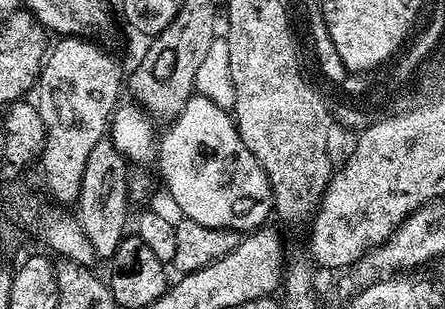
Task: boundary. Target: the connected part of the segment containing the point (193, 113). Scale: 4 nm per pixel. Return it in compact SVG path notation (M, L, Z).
M195 93L167 127L158 143L158 171L185 218L243 233L253 232L269 220L274 198L270 178L244 145L229 110Z

